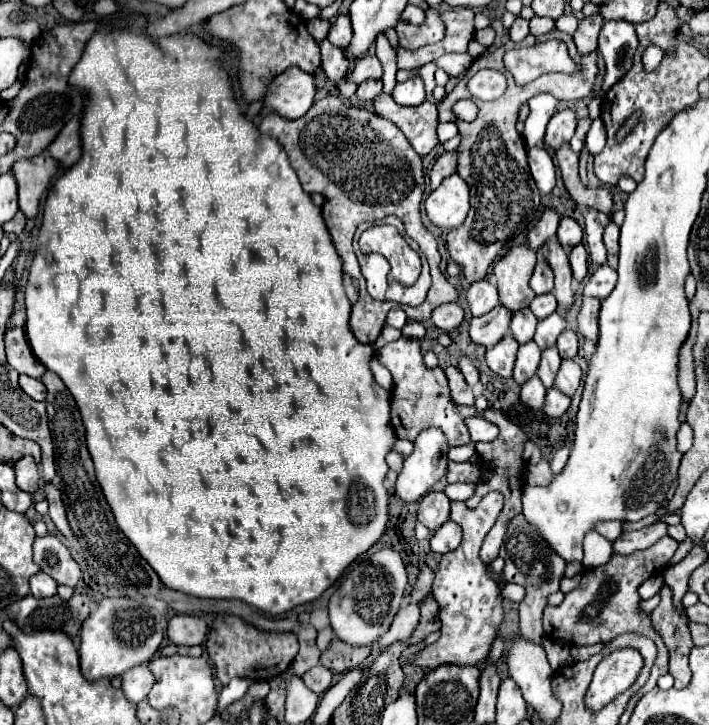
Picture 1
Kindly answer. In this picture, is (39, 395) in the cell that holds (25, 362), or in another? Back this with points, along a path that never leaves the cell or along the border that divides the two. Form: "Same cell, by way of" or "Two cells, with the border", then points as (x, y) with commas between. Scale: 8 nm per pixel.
Two cells, with the border (18, 374), (25, 374), (29, 377), (40, 379)

